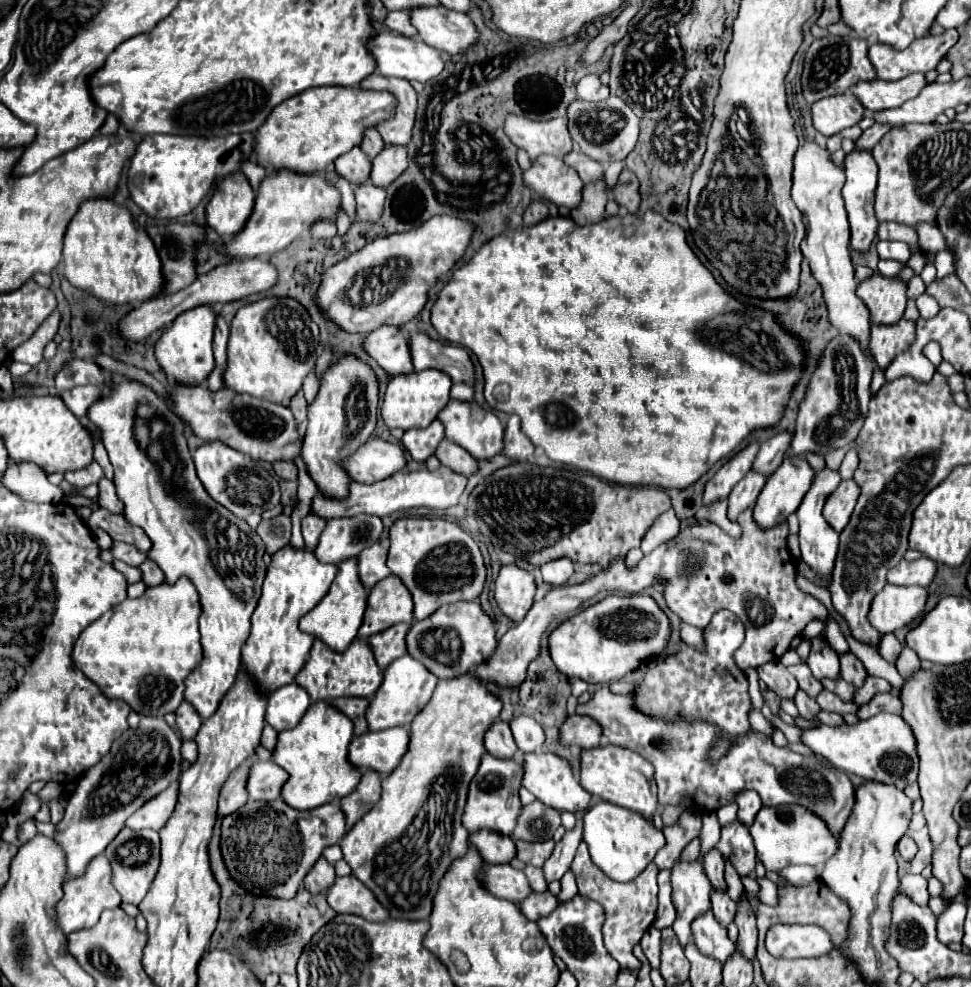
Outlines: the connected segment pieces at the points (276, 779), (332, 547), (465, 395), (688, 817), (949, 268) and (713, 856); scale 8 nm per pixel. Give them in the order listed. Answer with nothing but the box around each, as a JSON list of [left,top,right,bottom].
[[247,762,287,800],[315,514,383,564],[451,384,473,400],[653,810,701,870],[935,252,955,280],[705,850,727,892]]

